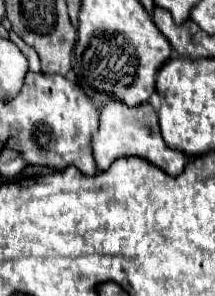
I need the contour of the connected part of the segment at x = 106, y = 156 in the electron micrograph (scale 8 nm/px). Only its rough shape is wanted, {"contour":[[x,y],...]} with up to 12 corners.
{"contour":[[109,101],[93,137],[99,171],[137,155],[171,177],[187,155],[167,147],[155,109]]}

